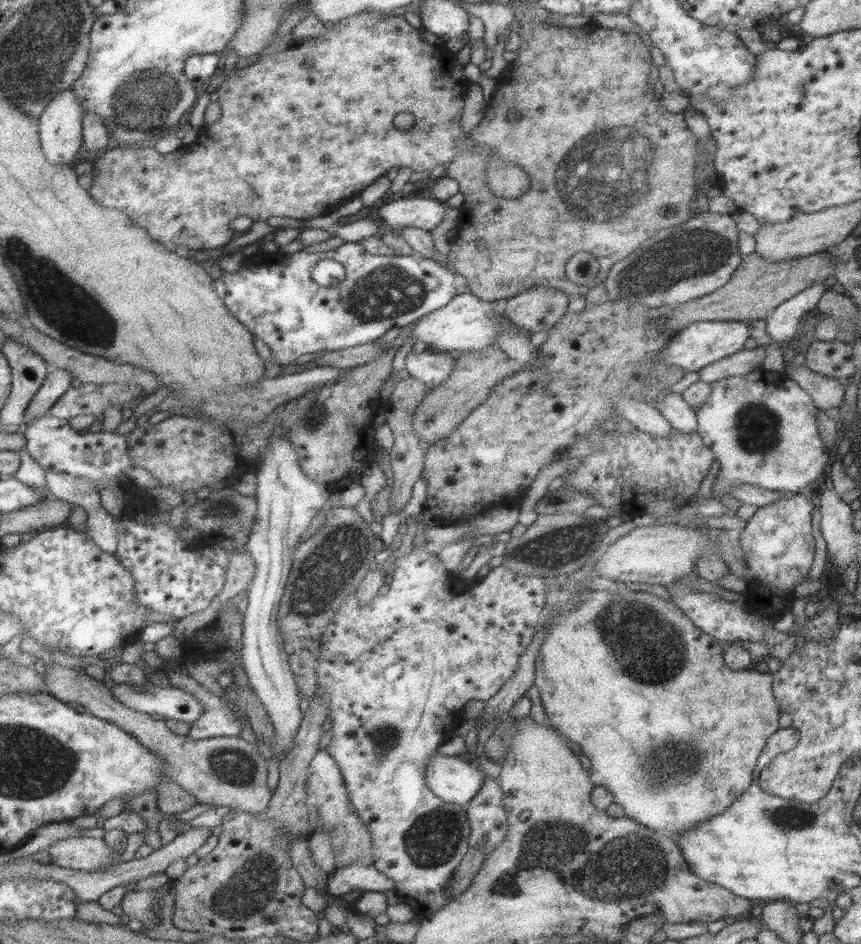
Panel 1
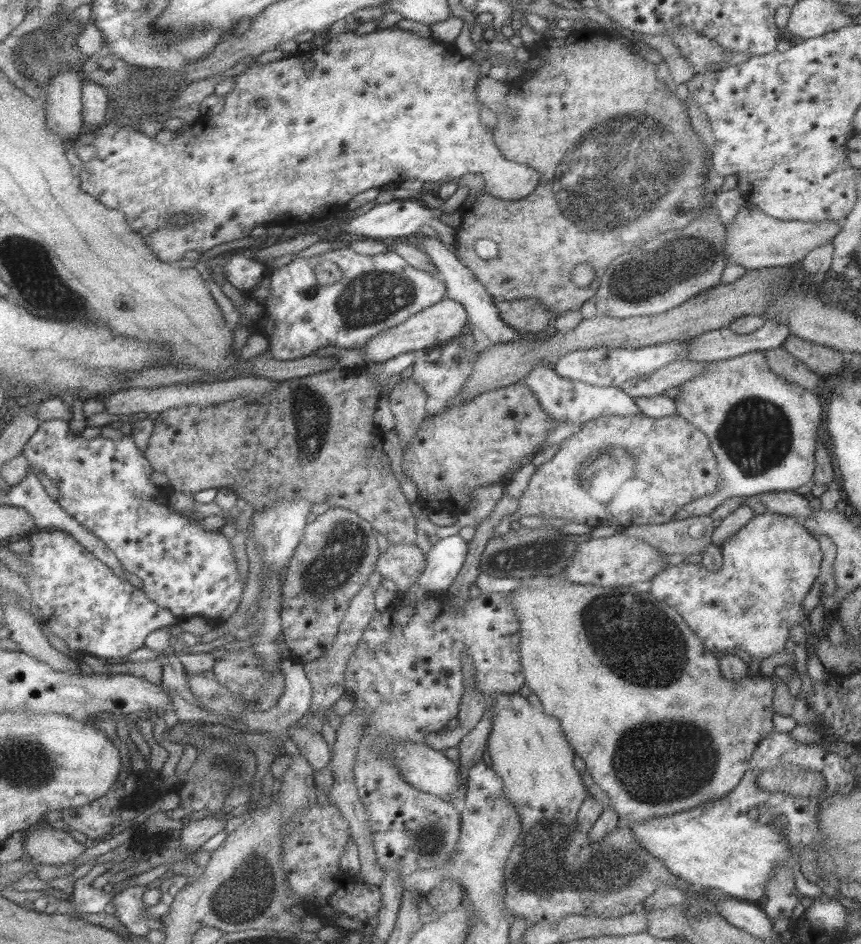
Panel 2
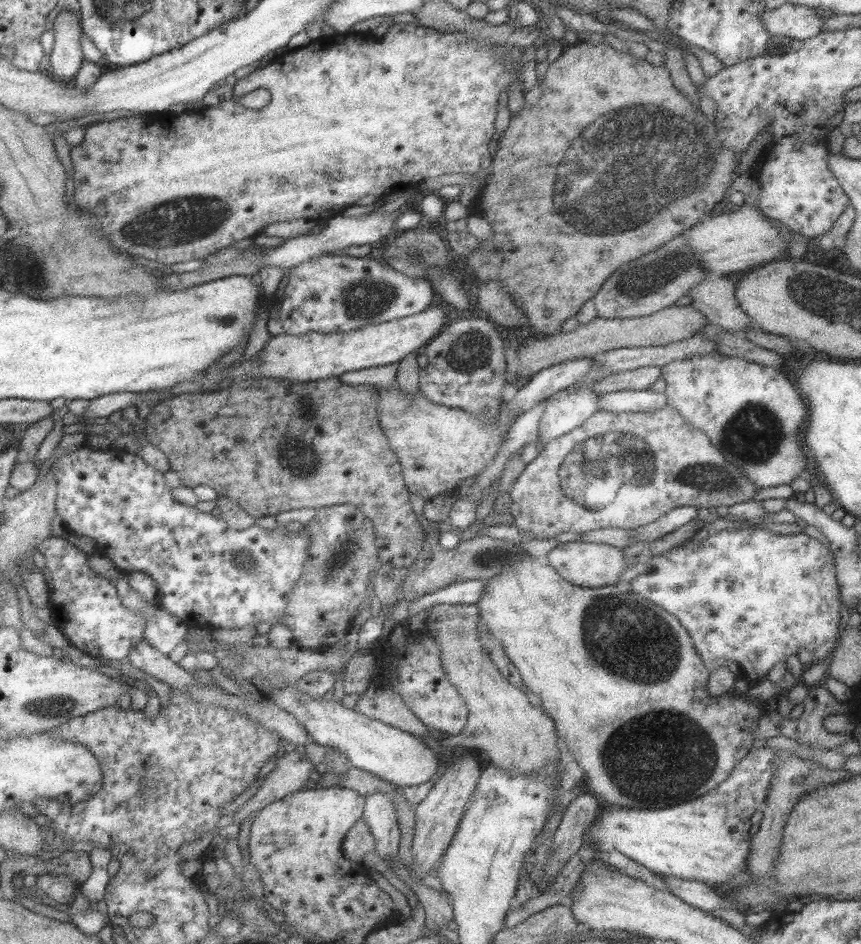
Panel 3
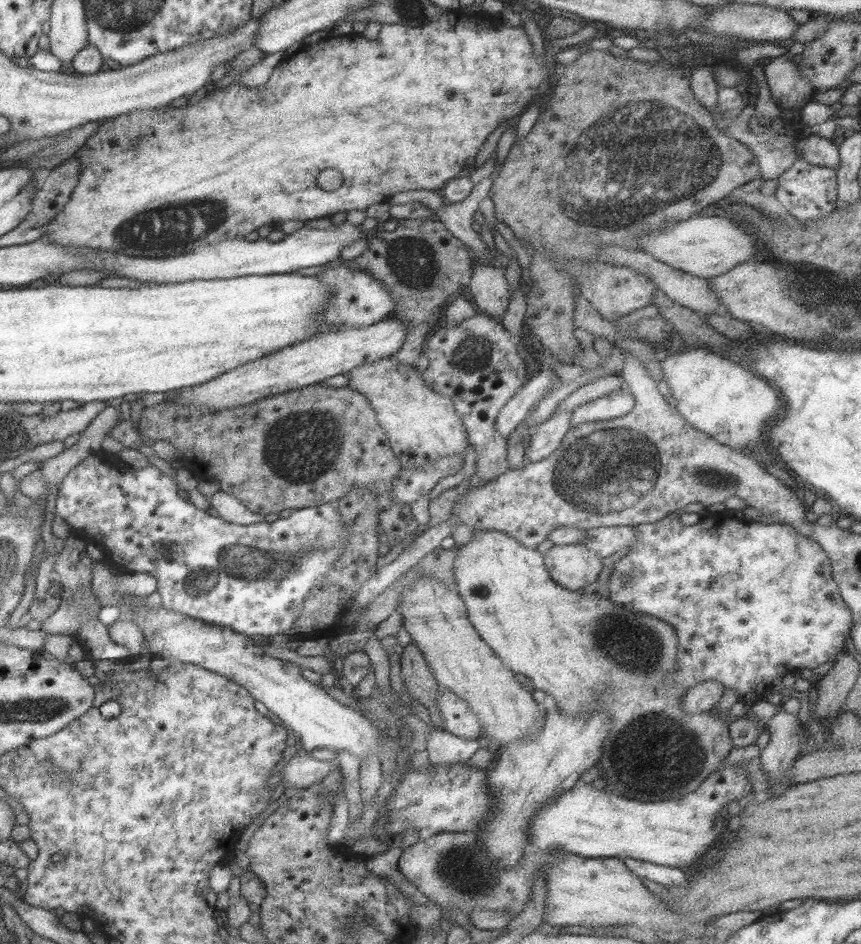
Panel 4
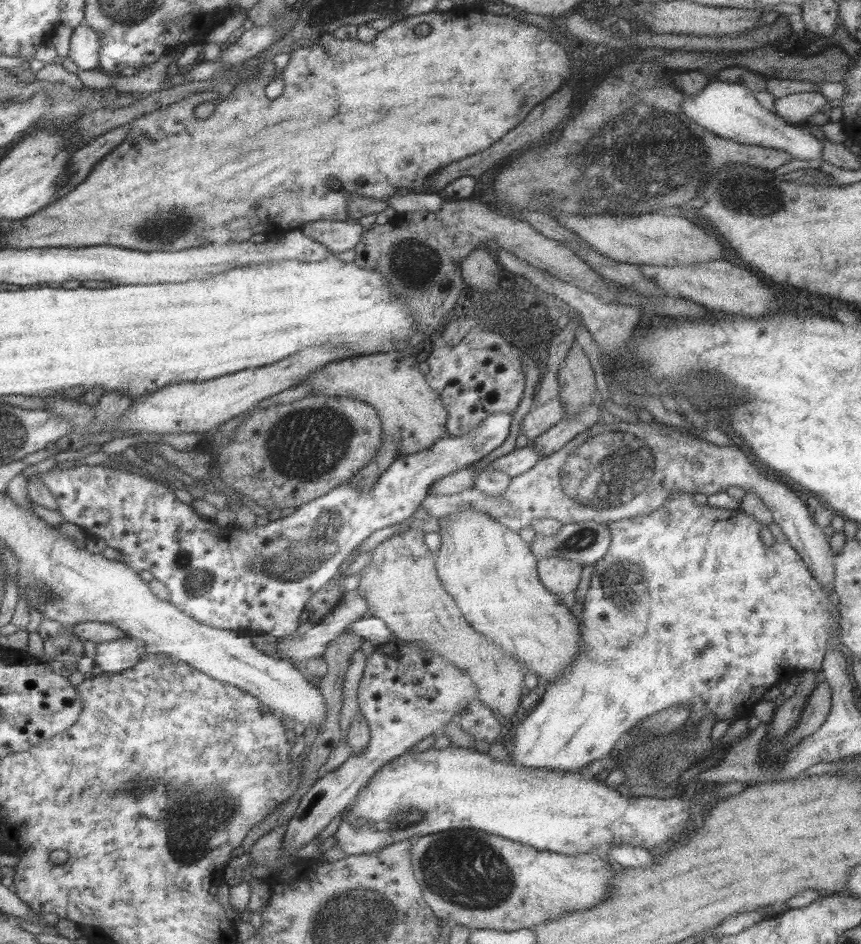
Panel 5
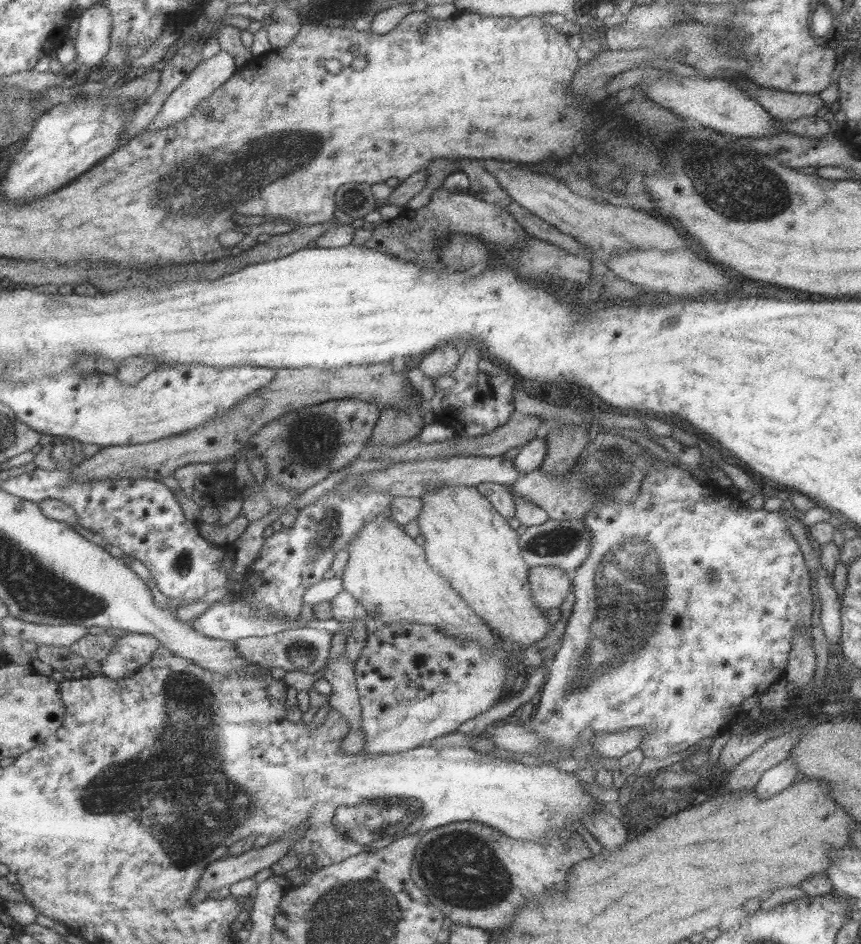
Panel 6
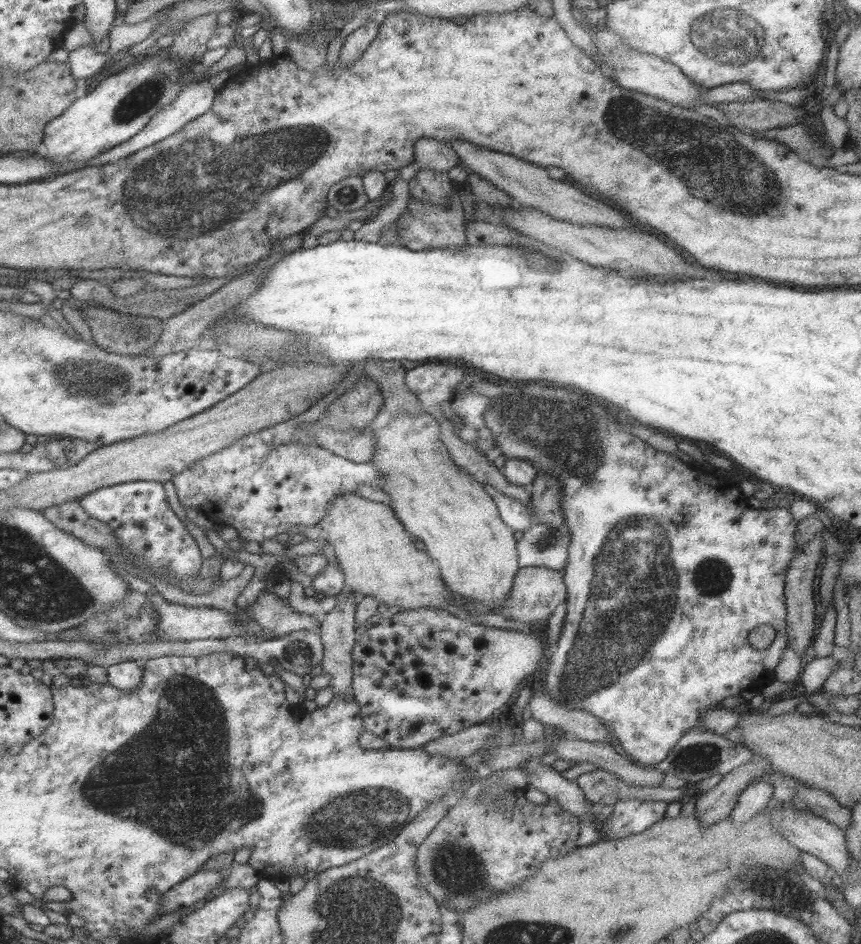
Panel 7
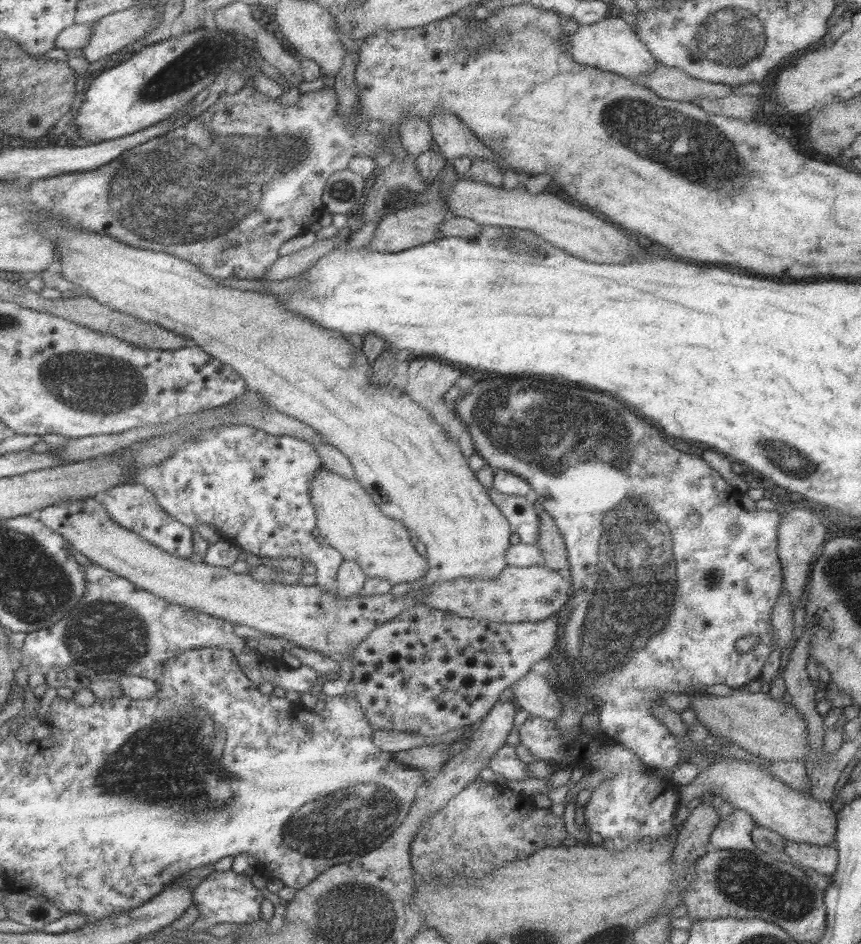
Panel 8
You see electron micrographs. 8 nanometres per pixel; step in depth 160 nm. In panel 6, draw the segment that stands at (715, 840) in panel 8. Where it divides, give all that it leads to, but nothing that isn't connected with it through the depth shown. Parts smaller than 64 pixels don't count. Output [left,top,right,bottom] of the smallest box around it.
[754,757,795,799]

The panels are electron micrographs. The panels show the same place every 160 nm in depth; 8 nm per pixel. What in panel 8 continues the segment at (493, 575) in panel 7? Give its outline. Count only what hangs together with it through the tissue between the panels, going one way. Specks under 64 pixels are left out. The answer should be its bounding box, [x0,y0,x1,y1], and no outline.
[35,216,512,588]

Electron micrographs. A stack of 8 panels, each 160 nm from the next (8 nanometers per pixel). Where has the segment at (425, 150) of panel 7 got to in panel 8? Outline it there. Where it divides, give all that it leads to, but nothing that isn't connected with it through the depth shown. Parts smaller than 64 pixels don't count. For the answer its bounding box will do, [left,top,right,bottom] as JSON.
[398,116,433,156]

